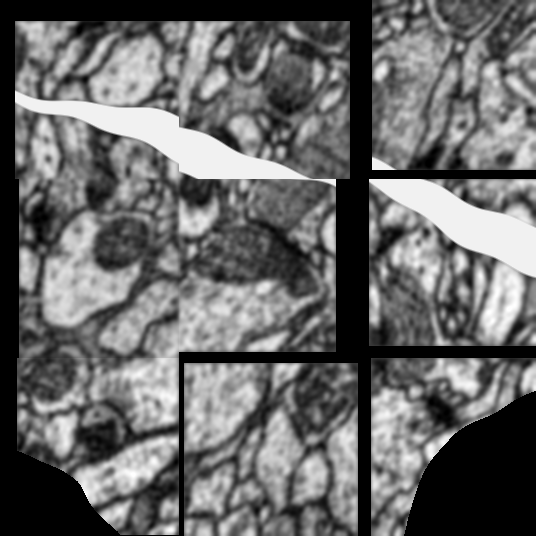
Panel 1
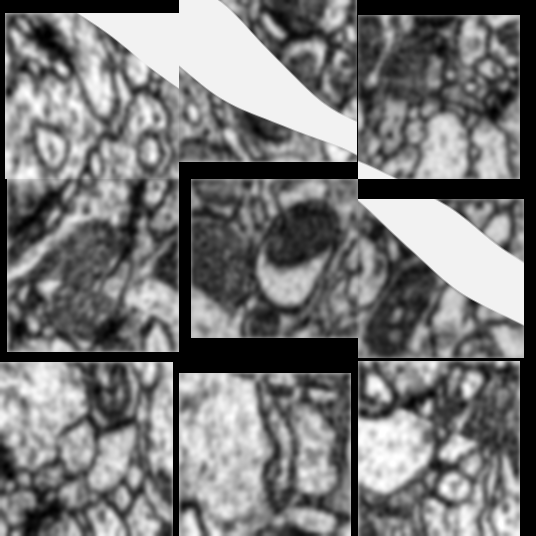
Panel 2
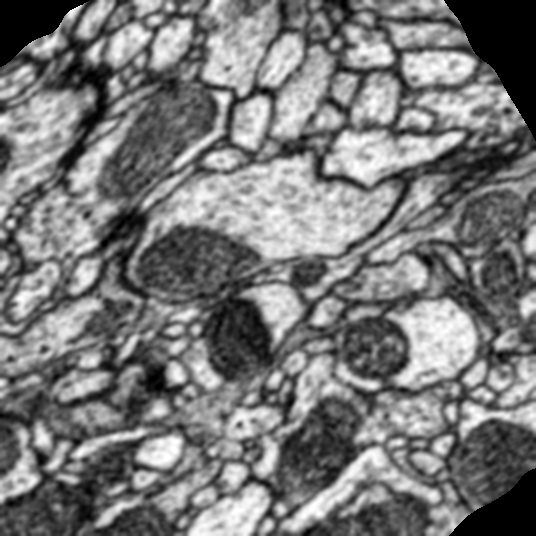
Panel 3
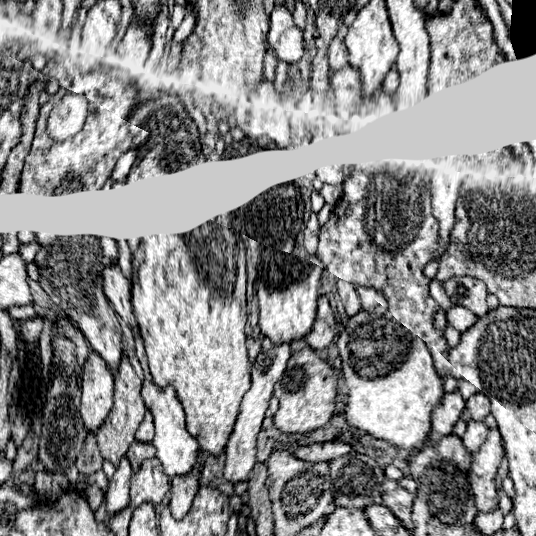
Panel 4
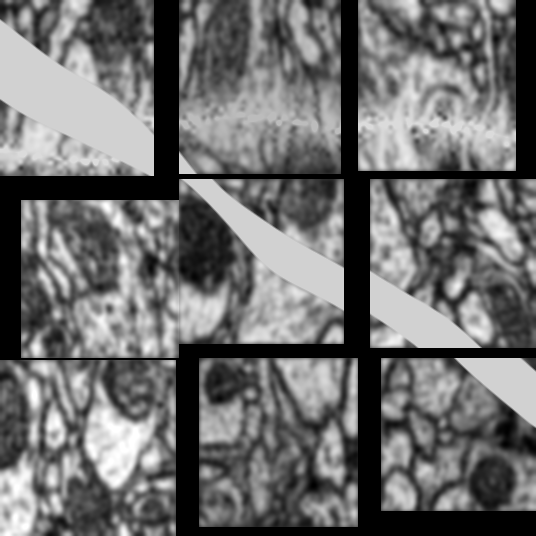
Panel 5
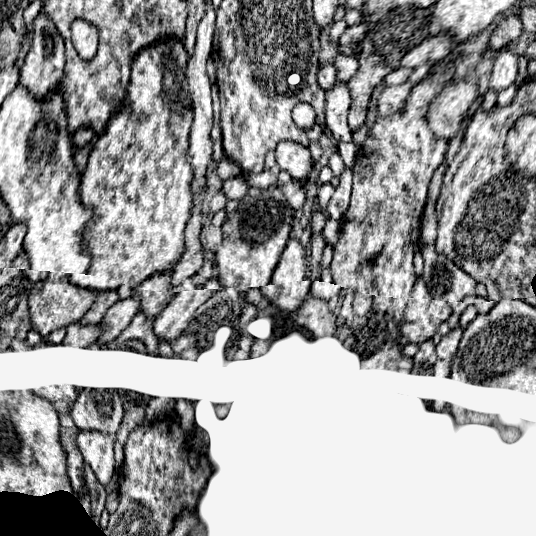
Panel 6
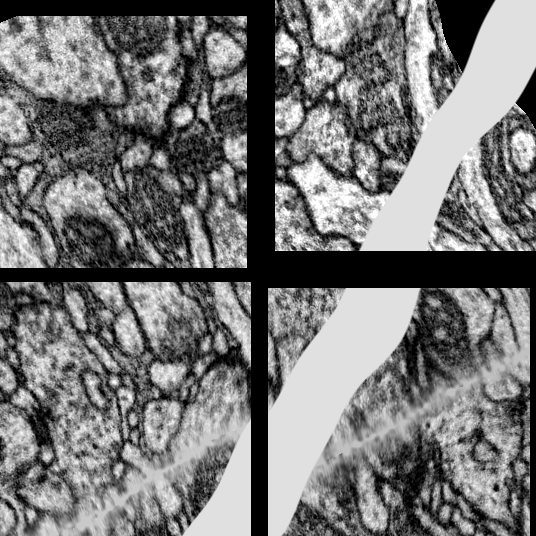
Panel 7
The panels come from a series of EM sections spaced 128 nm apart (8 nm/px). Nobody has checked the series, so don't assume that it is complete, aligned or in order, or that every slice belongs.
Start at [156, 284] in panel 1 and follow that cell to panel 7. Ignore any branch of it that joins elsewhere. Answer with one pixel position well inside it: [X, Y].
[89, 230]

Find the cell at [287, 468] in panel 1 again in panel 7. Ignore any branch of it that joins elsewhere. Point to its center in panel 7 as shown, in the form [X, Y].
[325, 131]

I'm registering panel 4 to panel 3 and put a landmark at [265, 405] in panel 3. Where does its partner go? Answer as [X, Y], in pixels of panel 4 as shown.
[327, 189]

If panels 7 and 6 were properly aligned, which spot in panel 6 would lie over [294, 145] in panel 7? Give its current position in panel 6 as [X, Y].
[95, 293]

